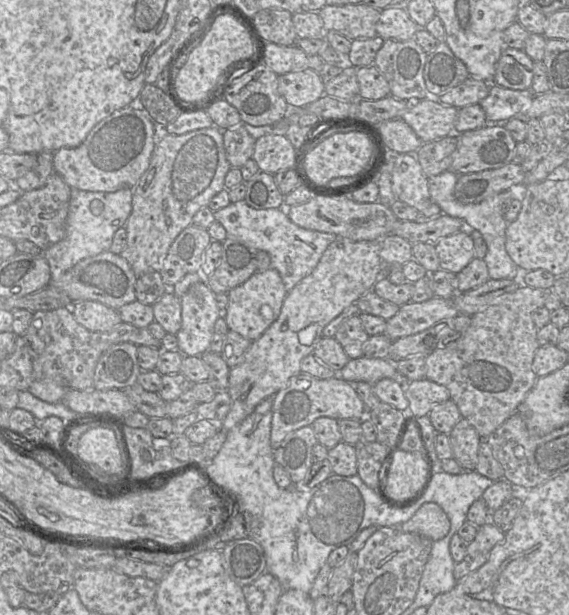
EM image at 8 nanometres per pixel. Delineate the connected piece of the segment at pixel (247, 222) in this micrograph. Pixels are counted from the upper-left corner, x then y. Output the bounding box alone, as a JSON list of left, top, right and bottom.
[214,200,337,292]

